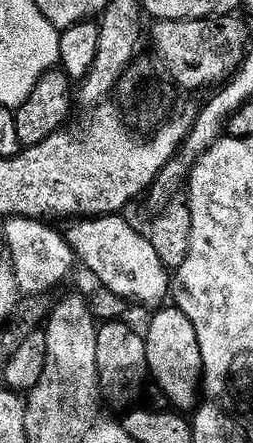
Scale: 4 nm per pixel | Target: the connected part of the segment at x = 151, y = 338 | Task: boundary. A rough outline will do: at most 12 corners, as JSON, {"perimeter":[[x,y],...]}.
{"perimeter":[[159,306],[142,333],[150,379],[172,409],[194,409],[197,330]]}

